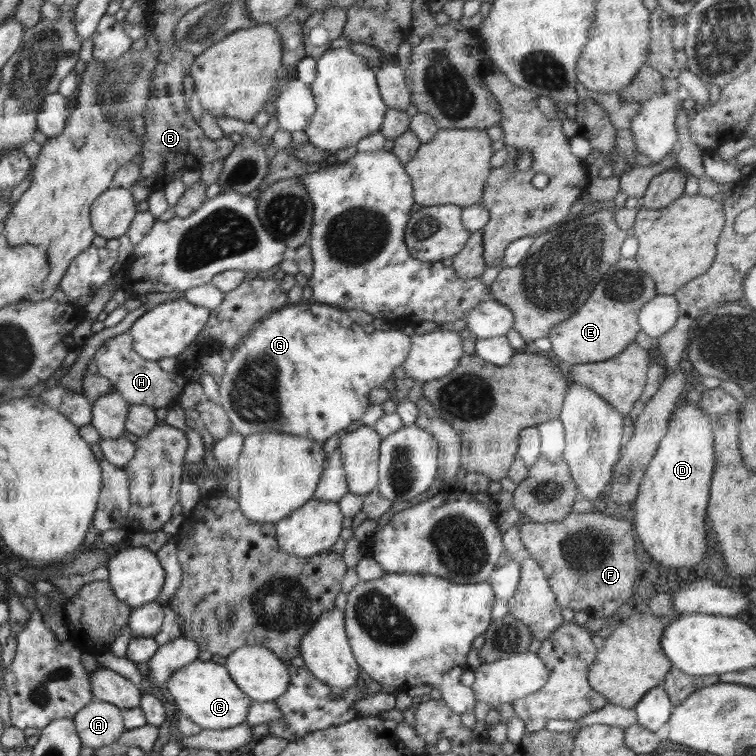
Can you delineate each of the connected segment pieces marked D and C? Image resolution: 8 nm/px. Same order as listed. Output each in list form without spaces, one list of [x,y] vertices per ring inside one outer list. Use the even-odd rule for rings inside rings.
[[[697,404],[675,407],[667,433],[640,481],[634,500],[634,526],[654,564],[682,568],[706,558],[706,516],[716,464],[713,432],[707,412]]]
[[[196,659],[179,668],[168,678],[165,688],[165,693],[180,710],[180,715],[192,720],[202,729],[222,730],[246,722],[248,709],[254,702],[236,686],[224,665],[211,660]]]

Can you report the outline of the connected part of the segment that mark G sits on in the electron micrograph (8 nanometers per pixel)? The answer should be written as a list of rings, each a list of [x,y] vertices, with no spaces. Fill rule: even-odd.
[[[313,301],[286,305],[258,323],[232,351],[232,358],[226,363],[220,380],[219,401],[233,428],[244,437],[279,432],[325,443],[354,420],[361,420],[370,405],[370,391],[384,386],[394,369],[405,362],[410,349],[411,338],[400,329],[376,329],[366,333],[349,318],[346,310],[338,307]]]

